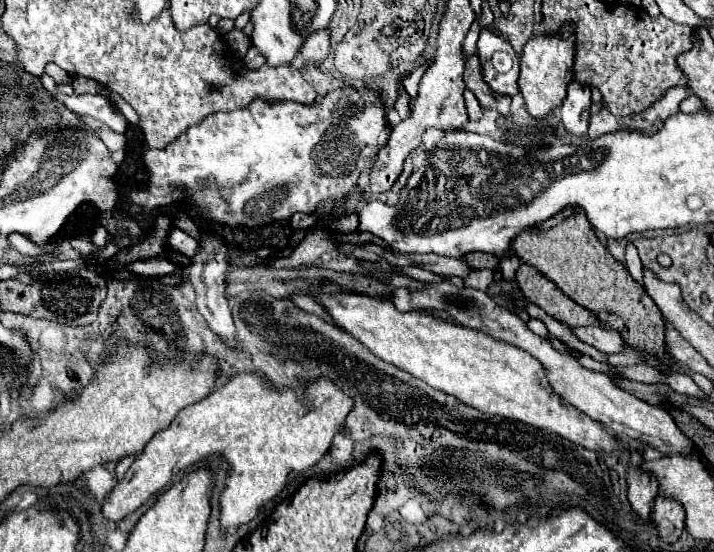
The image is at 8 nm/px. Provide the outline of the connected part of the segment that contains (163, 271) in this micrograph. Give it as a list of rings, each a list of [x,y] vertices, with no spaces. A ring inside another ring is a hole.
[[[151,257],[151,259],[145,259],[145,261],[135,261],[135,263],[127,263],[125,265],[127,271],[135,273],[135,275],[149,275],[149,277],[155,277],[155,275],[169,275],[173,273],[177,267],[167,261],[165,257]]]

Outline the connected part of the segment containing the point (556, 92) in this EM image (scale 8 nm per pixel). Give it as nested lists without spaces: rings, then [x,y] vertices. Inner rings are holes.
[[[565,23],[557,33],[533,33],[531,41],[523,47],[521,53],[521,77],[519,87],[527,105],[527,111],[533,117],[545,117],[555,107],[559,107],[567,95],[567,85],[573,81],[573,55],[575,55],[575,27]]]

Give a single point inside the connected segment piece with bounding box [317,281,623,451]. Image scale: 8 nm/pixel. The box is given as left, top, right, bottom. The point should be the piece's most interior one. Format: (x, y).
(497, 378)

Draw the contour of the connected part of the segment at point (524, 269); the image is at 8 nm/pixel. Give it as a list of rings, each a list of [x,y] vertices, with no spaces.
[[[521,263],[521,267],[517,269],[517,281],[521,291],[531,303],[539,305],[545,313],[565,323],[567,327],[573,329],[573,327],[587,327],[599,323],[595,313],[583,309],[573,299],[569,299],[563,291],[559,291],[559,287],[551,279],[547,279],[535,267]]]

